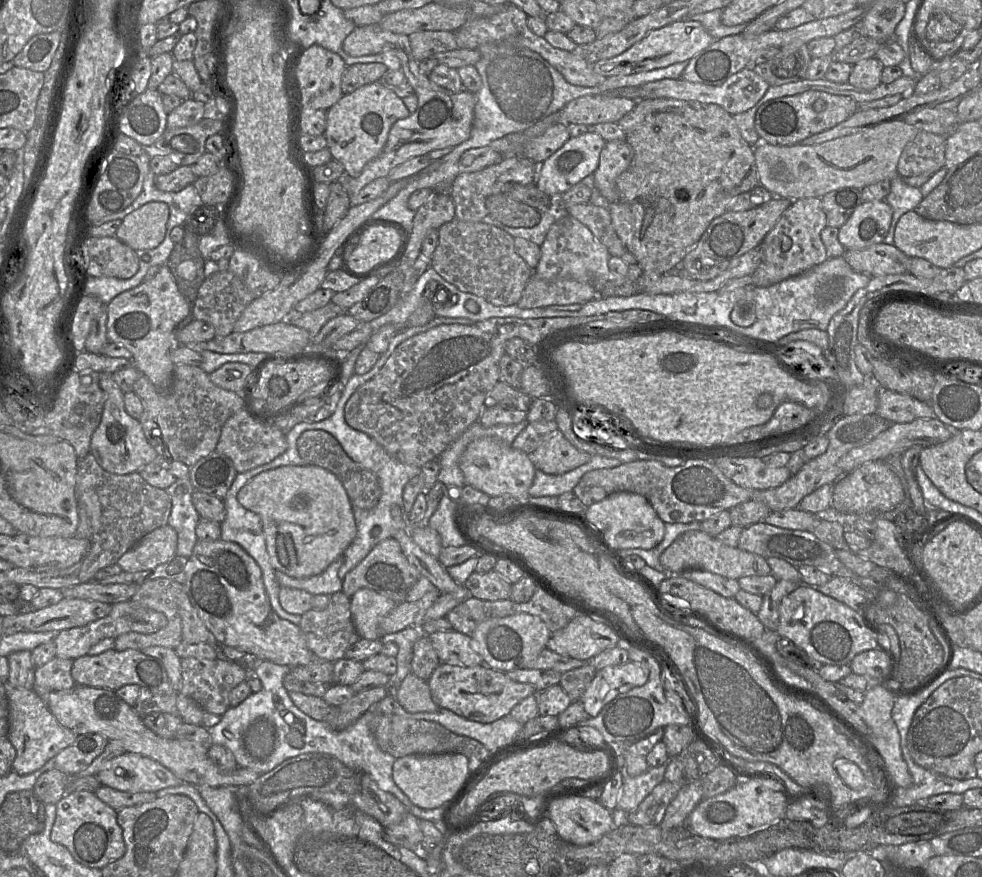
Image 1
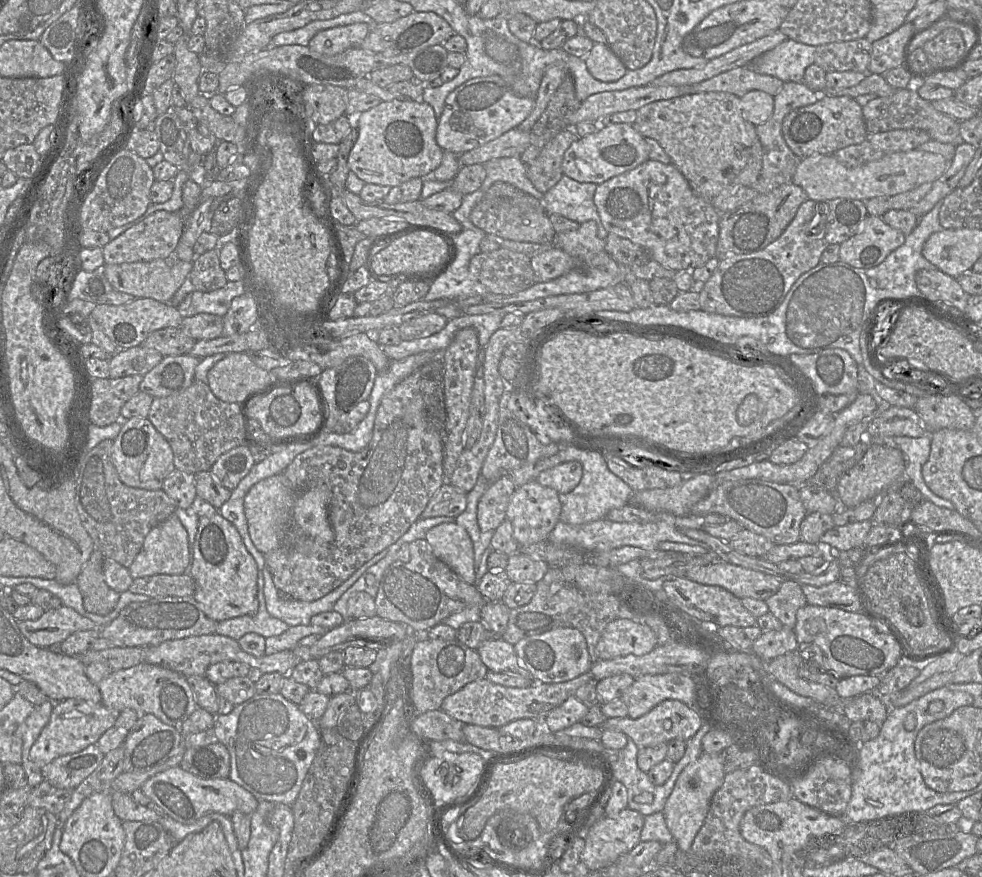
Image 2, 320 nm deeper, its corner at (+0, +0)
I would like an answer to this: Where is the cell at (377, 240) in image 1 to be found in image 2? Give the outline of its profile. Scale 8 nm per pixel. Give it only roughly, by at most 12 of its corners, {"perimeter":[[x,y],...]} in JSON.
{"perimeter":[[418,230],[372,259],[375,273],[428,277],[451,255],[447,240]]}

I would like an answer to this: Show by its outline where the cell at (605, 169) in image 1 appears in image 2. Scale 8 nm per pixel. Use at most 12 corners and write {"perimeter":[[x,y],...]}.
{"perimeter":[[671,163],[599,184],[603,226],[662,266],[715,257],[718,212]]}

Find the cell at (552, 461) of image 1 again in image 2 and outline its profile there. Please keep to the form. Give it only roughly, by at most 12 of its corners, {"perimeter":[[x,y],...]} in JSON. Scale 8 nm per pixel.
{"perimeter":[[578,461],[542,471],[537,481],[559,494],[580,483],[583,468]]}

